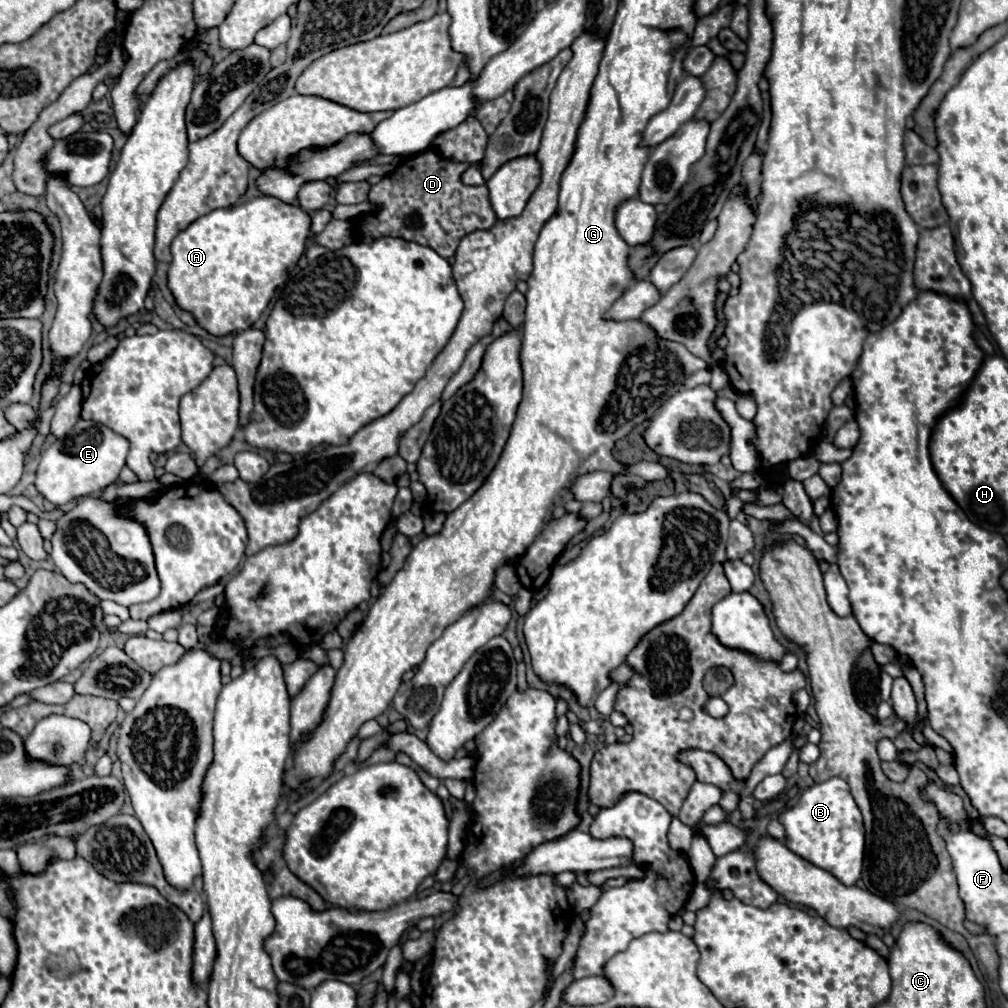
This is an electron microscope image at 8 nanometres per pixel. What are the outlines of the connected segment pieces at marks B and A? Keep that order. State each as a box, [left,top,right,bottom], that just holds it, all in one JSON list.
[[780,777,864,885],[168,197,310,337]]

